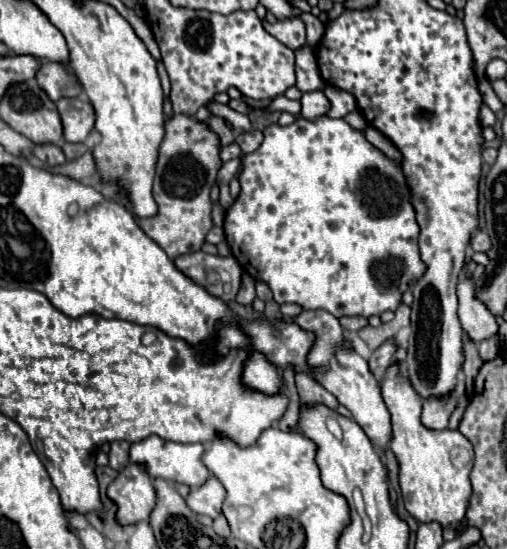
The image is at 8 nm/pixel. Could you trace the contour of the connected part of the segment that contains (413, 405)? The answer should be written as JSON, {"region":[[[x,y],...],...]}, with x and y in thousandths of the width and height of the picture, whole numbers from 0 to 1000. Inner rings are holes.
{"region":[[[771,659],[748,703],[755,732],[771,754],[775,794],[767,812],[787,838],[787,882],[803,933],[826,951],[862,947],[878,962],[901,962],[929,903],[925,863],[933,852],[933,812],[913,791],[905,791],[905,783],[878,780],[854,787],[830,772],[834,725],[822,721],[822,710],[807,699],[787,659]]]}

